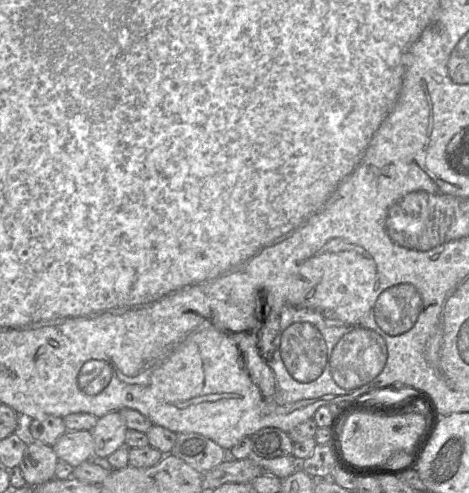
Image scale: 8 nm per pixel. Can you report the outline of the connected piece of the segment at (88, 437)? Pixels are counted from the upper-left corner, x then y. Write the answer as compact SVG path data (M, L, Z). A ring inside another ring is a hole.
M67 430L54 444L53 450L59 460L63 460L76 468L95 456L95 443L90 431Z

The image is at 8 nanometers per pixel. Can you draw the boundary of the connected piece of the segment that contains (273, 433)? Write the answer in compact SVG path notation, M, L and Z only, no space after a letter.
M265 427L250 436L252 453L260 458L273 459L290 456L293 442L284 431Z

